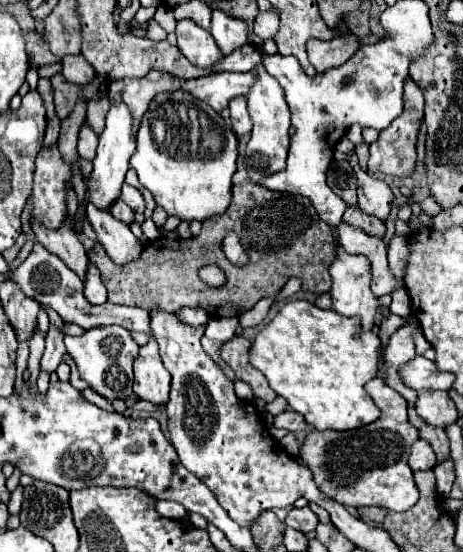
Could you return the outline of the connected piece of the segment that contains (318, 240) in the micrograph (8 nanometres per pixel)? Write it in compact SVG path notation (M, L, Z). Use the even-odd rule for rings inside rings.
M248 181L234 185L232 203L230 203L228 211L224 215L216 215L216 217L204 221L202 233L198 237L192 237L192 239L160 237L156 241L150 241L150 243L146 243L142 257L130 265L114 265L108 259L108 255L100 243L96 243L88 251L88 261L98 267L100 277L104 281L104 287L108 289L108 301L110 303L142 307L148 311L150 309L164 309L166 313L178 313L182 307L200 307L208 313L210 319L240 317L244 311L252 309L260 299L276 295L286 285L286 281L292 277L302 281L302 291L308 291L314 295L328 293L330 285L332 285L328 267L334 261L334 257L336 257L336 249L332 243L332 231L318 217L316 209L312 207L312 203L306 197L292 195L292 193L280 193L280 191L268 191L268 189L262 189L260 185L254 185ZM230 231L236 233L240 237L242 245L248 249L250 265L234 267L232 263L226 263L226 257L222 251L222 241L224 241L226 233L230 233ZM210 263L218 265L228 277L226 285L220 289L212 289L198 279L198 269L204 265L210 265Z

